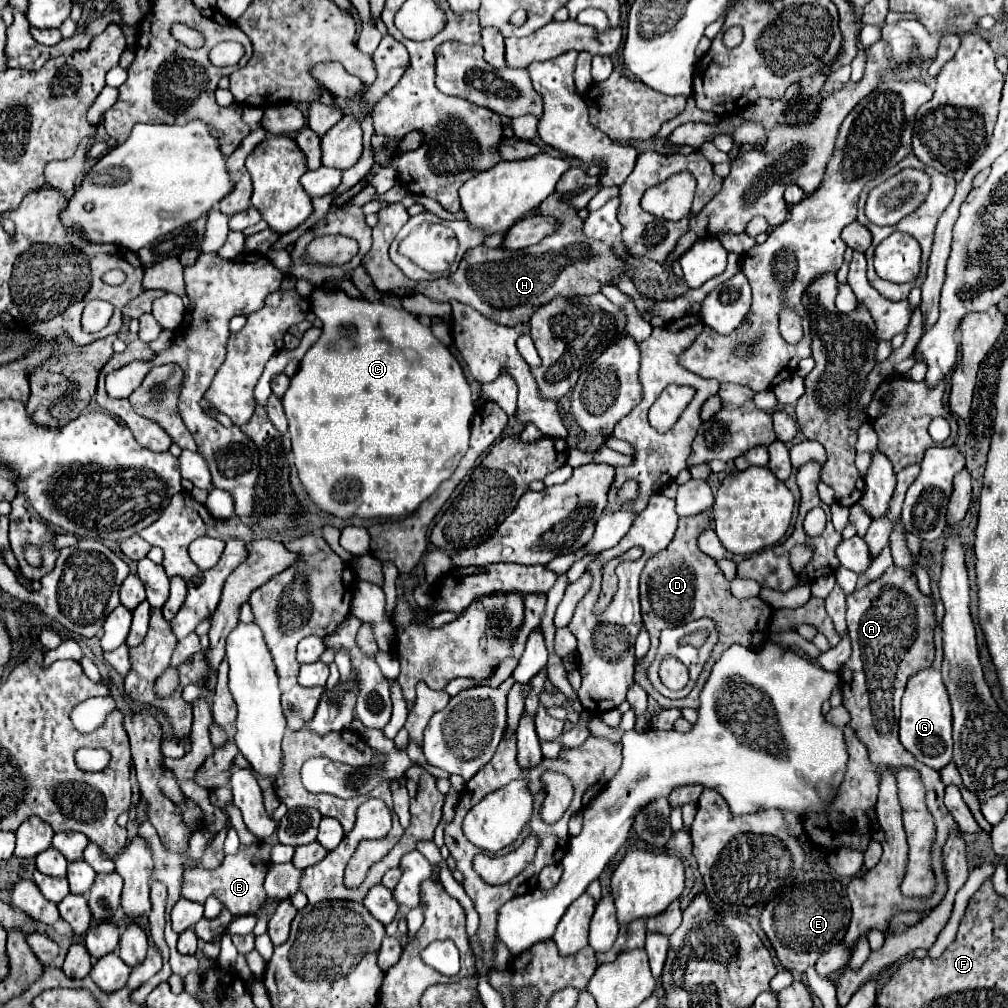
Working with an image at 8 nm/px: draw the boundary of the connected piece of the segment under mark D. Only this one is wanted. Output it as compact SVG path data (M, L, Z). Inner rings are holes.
M699 513L695 517L681 517L677 533L669 547L655 557L651 557L641 573L641 613L647 631L651 633L651 649L641 665L635 669L635 683L639 683L653 697L662 708L699 708L699 694L706 683L715 661L719 655L733 643L741 643L747 648L758 649L769 636L769 617L773 613L771 605L765 603L761 597L751 599L737 599L729 591L729 581L725 579L723 571L715 565L715 561L705 555L697 547L697 537L703 529L709 527L709 513ZM701 617L711 617L719 629L719 641L711 653L700 674L697 683L690 694L678 700L662 696L649 681L647 681L647 667L654 661L659 645L659 633L671 625L679 625L683 621L695 621Z

